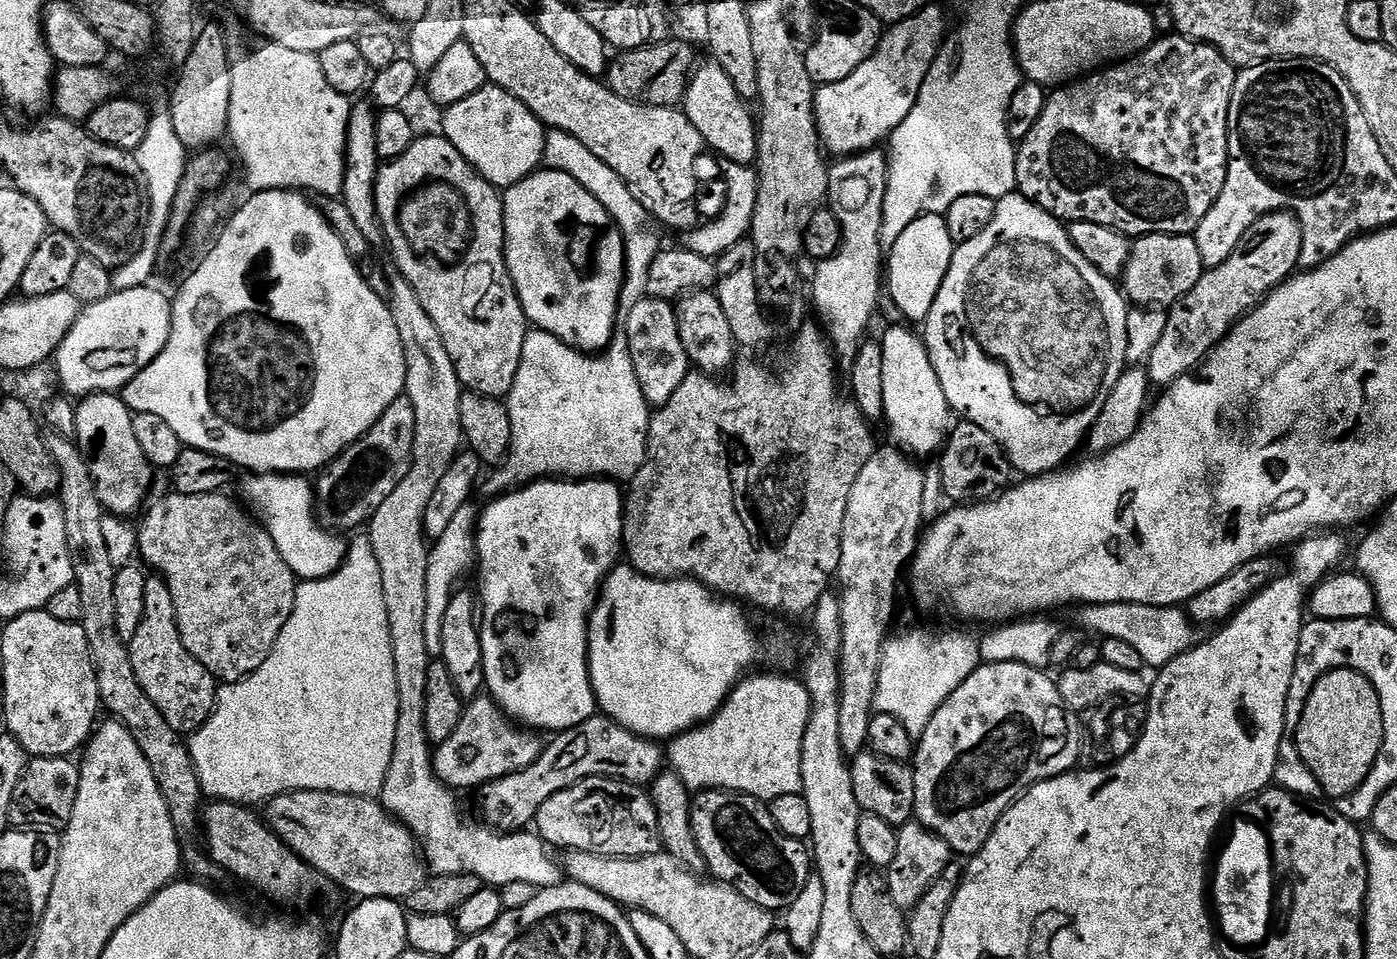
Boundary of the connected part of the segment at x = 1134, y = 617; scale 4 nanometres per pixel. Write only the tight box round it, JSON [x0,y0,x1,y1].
[1079,604,1198,670]

